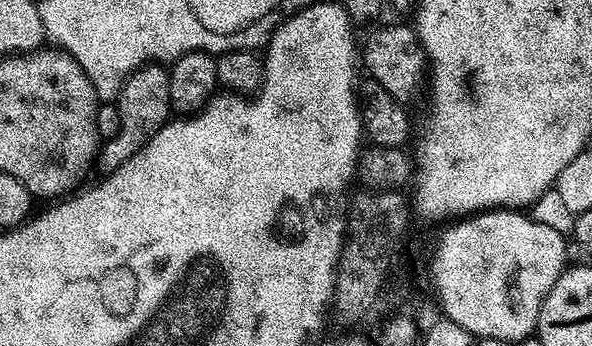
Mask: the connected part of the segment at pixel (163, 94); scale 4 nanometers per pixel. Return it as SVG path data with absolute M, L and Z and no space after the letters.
M155 61L144 63L119 86L114 104L119 118L117 131L113 133L113 137L102 140L95 158L96 168L99 167L101 171L99 173L103 175L110 174L121 165L125 165L129 157L133 157L146 145L151 134L168 122L173 111L169 97L168 68Z

